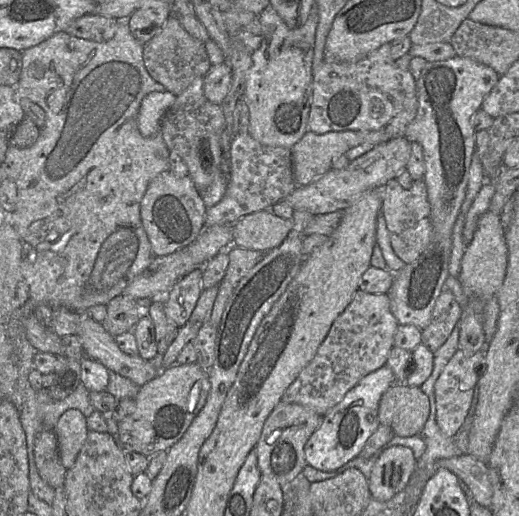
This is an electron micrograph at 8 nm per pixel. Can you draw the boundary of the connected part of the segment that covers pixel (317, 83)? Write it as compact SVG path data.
M385 43L354 63L323 60L312 71L312 100L308 131L325 134L338 131L383 130L406 108L418 109L416 79L409 70L396 65L390 56L391 44Z

